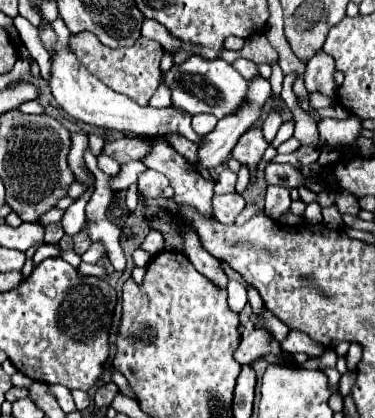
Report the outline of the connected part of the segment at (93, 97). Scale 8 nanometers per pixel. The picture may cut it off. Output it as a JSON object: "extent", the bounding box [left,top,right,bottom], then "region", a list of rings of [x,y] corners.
{"extent":[50,17,200,143],"region":[[[58,17],[58,27],[52,27],[56,33],[56,45],[54,45],[54,53],[50,55],[50,91],[56,99],[56,103],[72,117],[96,125],[96,127],[106,127],[106,129],[116,129],[116,131],[132,131],[138,135],[152,135],[152,137],[162,137],[166,133],[180,133],[186,139],[200,143],[200,135],[192,129],[190,125],[190,115],[188,113],[180,113],[174,107],[166,107],[166,109],[154,109],[150,105],[140,107],[138,103],[132,103],[132,99],[112,91],[110,87],[106,87],[102,81],[98,81],[94,75],[88,73],[88,69],[76,59],[76,55],[72,53],[72,49],[68,47],[68,27],[64,27],[64,21]]]}

